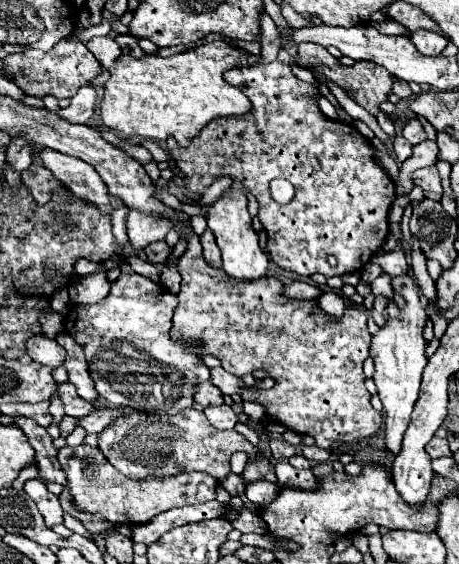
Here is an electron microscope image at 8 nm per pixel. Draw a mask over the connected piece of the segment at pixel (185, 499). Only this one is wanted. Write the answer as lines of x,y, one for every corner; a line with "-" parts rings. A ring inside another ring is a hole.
63,447
57,455
73,495
77,509
89,511
109,519
113,525
141,525
155,517
157,513
169,511
173,507
185,507
195,503
205,503
215,499
217,479
209,473
179,473
175,477
145,477
145,479
129,479
119,473
109,461
103,457
99,449
93,447

